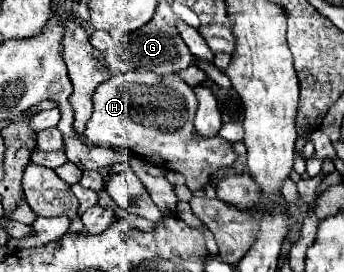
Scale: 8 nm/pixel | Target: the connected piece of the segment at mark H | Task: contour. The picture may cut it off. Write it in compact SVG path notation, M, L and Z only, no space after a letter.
M123 73L101 83L93 93L93 115L83 129L83 137L97 143L109 143L131 149L139 159L159 165L165 171L177 171L187 177L191 191L201 191L211 177L237 159L233 145L223 137L201 137L195 127L197 99L193 89L179 75L153 77L153 85L143 73Z

